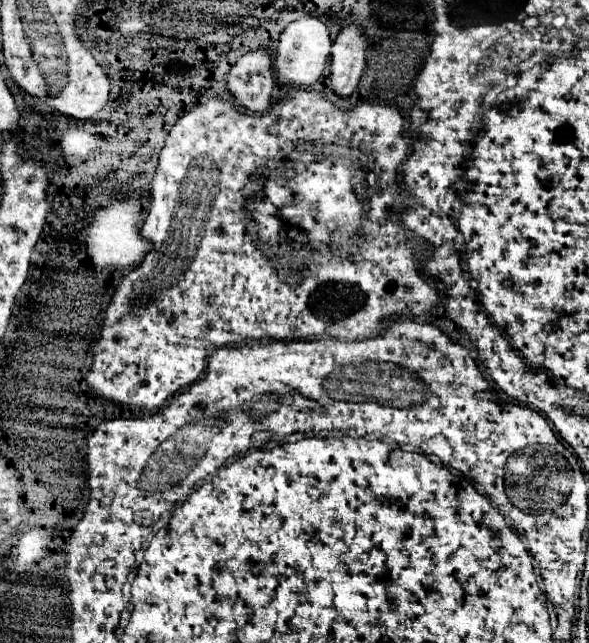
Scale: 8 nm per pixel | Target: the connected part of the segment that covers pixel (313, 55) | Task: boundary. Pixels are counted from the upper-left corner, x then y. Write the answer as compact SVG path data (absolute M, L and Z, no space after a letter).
M300 17L298 21L290 23L282 35L280 35L280 43L276 49L276 61L274 67L278 69L278 85L292 85L292 87L312 87L316 85L316 81L322 77L324 73L324 65L326 59L330 55L332 49L332 37L330 31L326 27L326 23L320 17Z

